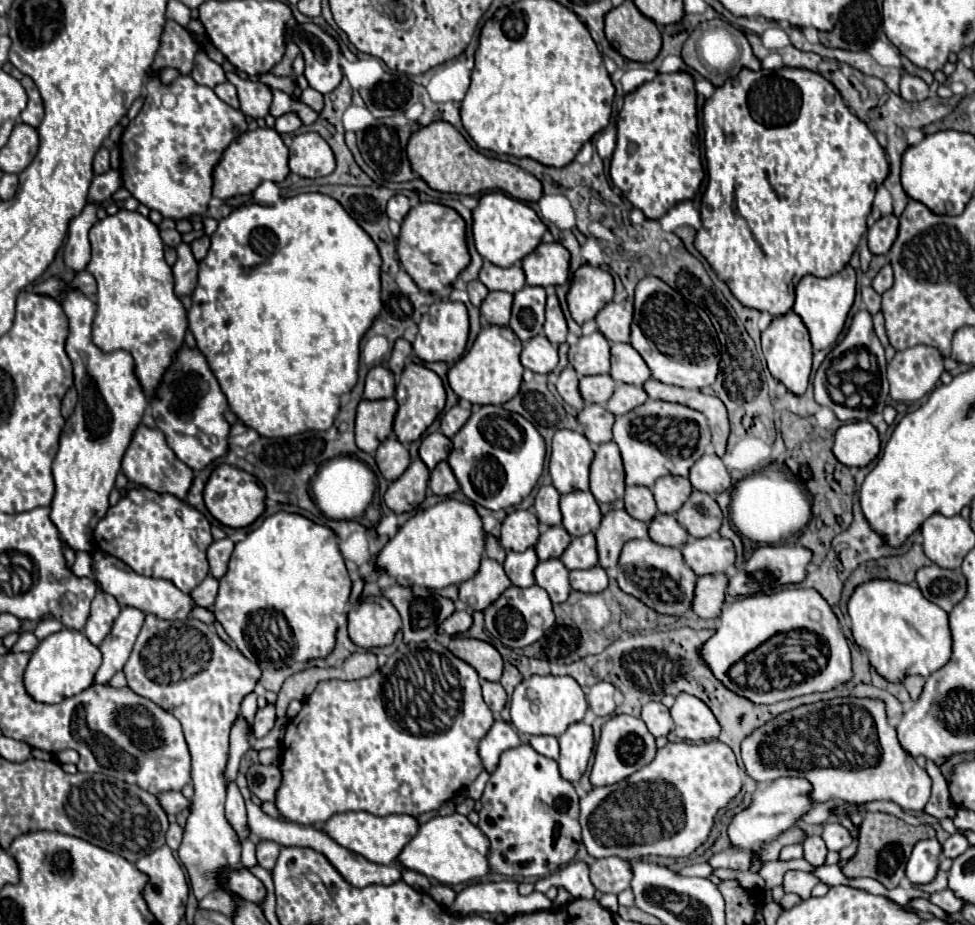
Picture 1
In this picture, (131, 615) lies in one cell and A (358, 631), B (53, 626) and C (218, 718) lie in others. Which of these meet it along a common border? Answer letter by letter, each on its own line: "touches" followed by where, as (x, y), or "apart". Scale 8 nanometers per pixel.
A: apart
B: apart
C: touches (134, 641)

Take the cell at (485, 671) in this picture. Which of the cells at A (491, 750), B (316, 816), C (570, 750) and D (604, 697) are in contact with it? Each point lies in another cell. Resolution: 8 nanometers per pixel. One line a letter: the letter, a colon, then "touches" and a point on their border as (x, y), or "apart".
A: apart
B: touches (462, 660)
C: apart
D: apart

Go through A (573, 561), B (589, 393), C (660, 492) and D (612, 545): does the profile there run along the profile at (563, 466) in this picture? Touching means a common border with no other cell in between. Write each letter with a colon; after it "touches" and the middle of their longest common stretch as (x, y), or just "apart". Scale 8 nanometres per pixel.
A: apart
B: apart
C: apart
D: apart

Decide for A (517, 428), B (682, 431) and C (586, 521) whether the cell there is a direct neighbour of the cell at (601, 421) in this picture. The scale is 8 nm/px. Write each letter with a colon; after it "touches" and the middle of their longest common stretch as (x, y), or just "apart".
A: apart
B: touches (612, 427)
C: apart

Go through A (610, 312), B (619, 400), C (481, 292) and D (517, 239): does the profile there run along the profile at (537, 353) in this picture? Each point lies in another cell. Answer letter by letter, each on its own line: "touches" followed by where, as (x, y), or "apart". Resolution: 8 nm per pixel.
A: apart
B: apart
C: apart
D: apart

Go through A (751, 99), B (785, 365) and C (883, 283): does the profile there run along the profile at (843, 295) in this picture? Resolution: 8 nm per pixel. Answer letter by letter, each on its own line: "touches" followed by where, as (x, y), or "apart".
A: touches (814, 276)
B: touches (804, 326)
C: apart

